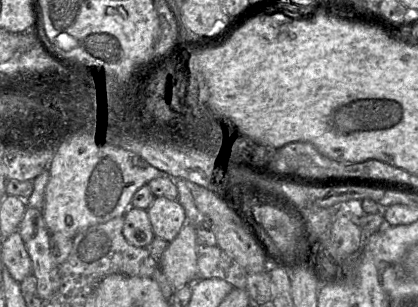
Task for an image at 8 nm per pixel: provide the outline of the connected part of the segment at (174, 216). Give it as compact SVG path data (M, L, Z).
M155 197L146 211L154 236L168 243L177 236L183 225L187 223L185 211L177 200Z

